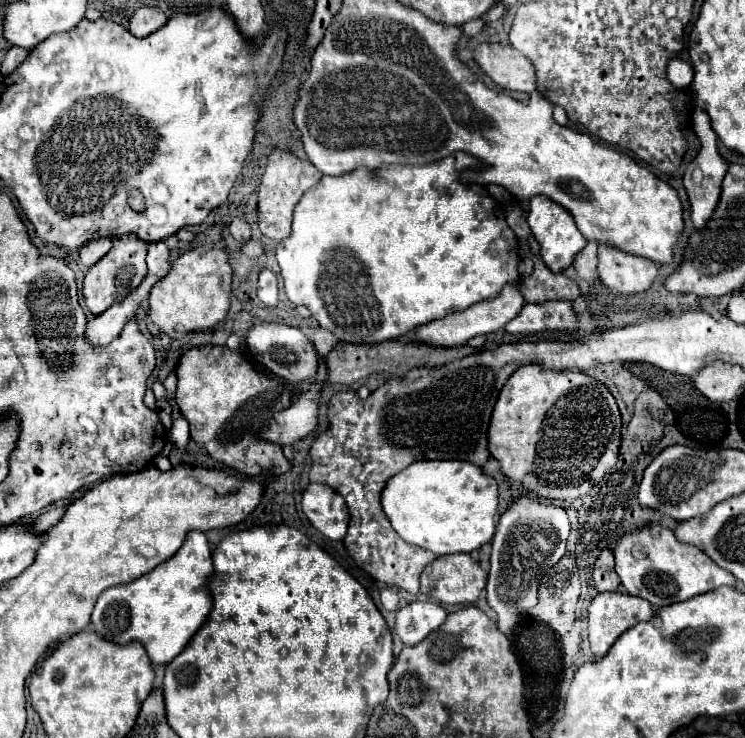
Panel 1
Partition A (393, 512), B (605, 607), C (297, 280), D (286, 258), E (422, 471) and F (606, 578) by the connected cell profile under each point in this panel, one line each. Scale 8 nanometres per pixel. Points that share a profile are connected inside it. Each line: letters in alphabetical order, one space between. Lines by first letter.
A E
B
C D
F

